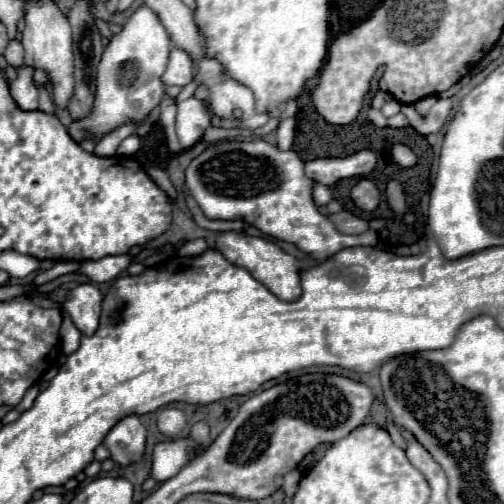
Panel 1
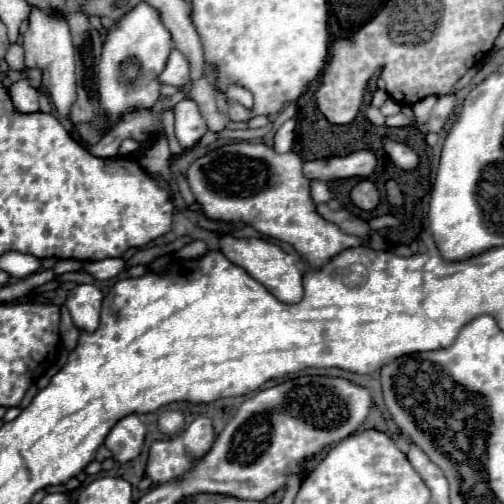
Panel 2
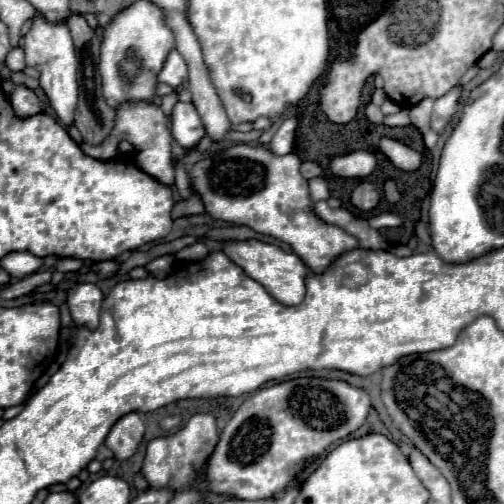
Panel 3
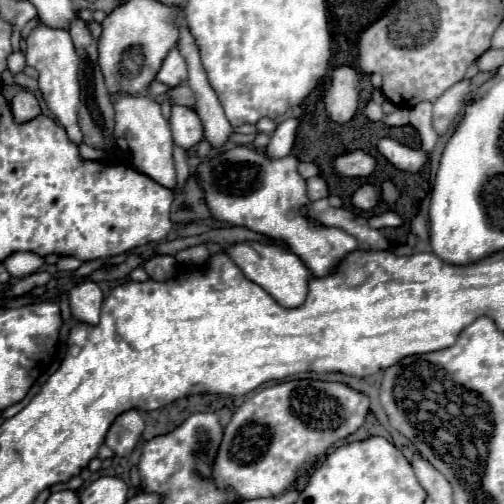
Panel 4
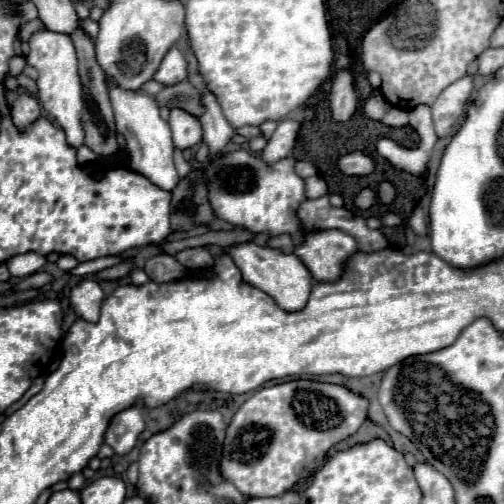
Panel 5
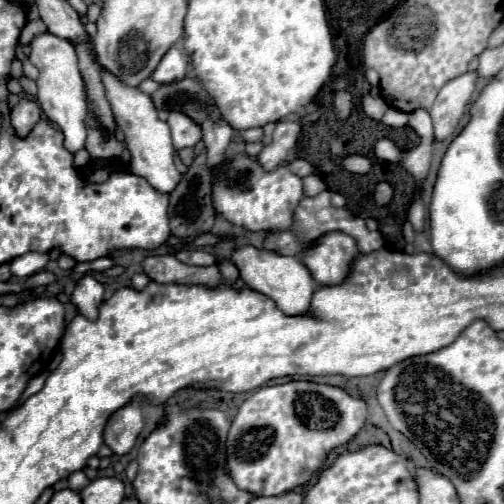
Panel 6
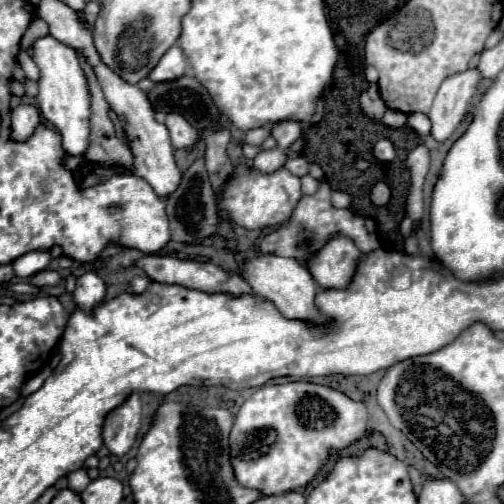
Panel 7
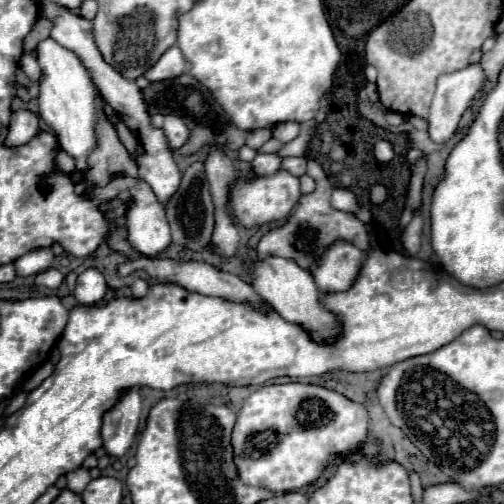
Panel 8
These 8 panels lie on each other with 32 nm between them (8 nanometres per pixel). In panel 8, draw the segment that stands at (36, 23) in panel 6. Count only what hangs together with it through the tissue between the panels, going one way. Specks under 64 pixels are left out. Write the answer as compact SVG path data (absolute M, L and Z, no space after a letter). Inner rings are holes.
M40 18L38 24L36 24L36 28L28 34L28 38L26 38L26 42L24 42L24 50L26 50L26 52L34 52L36 46L50 36L50 30L52 30L52 22L46 20L46 18Z

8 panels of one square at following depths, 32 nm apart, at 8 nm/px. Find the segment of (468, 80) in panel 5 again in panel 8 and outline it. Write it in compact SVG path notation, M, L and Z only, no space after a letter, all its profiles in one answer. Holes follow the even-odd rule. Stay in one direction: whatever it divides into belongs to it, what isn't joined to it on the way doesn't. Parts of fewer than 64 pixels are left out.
M480 62L452 74L438 76L436 96L428 116L428 136L432 142L444 144L454 134L460 116L470 106L484 80L486 76Z

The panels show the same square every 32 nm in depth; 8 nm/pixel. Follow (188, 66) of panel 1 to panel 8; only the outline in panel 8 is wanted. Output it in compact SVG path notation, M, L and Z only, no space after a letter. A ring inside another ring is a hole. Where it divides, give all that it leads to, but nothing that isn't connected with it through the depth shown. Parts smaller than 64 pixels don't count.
M172 46L164 52L164 56L160 56L160 60L152 68L148 68L144 78L150 82L158 82L158 80L166 80L172 76L180 76L182 72L186 72L186 60L180 48Z

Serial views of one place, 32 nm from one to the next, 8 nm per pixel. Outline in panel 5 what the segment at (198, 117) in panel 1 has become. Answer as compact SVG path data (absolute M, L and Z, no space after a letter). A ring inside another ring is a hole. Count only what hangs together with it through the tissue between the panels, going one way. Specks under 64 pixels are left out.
M174 108L170 112L168 124L172 128L172 140L174 140L176 148L184 150L184 148L192 148L198 142L202 142L202 126L188 112L184 112L180 108Z

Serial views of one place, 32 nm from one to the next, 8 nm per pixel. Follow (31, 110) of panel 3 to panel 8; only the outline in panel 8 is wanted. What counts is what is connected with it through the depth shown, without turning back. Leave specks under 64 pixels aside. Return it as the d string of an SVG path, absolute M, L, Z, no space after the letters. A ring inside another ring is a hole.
M16 110L12 114L10 130L8 130L4 144L14 148L14 146L20 146L20 144L26 144L36 134L38 134L38 116L32 114L30 110Z

